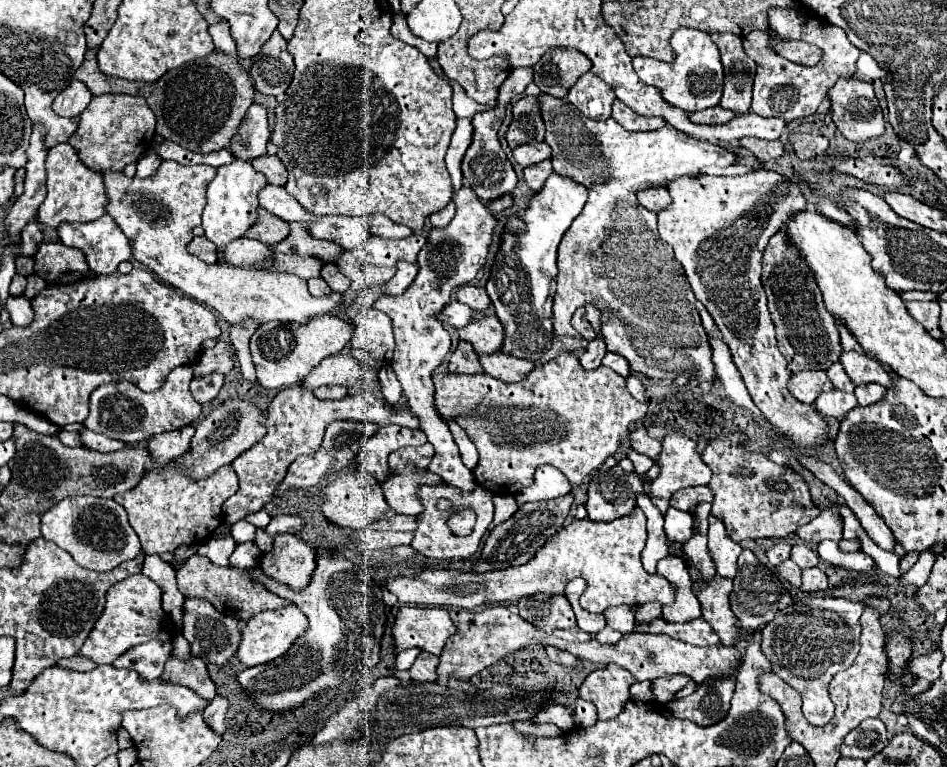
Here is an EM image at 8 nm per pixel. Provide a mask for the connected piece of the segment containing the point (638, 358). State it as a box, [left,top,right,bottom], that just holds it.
[538,93,736,381]

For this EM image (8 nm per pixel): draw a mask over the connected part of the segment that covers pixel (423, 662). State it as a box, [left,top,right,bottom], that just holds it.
[410,651,440,683]

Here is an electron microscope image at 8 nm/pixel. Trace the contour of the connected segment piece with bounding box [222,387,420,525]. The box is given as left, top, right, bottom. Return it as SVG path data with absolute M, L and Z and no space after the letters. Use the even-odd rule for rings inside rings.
M288 387L274 397L274 401L266 411L268 433L246 453L236 457L236 461L232 463L240 487L222 505L224 521L234 525L236 521L244 519L250 513L260 511L266 503L270 503L276 487L286 477L290 463L294 463L298 455L308 455L318 451L324 431L332 421L366 421L366 423L376 423L380 427L400 425L406 429L420 429L418 419L414 419L412 411L396 411L394 407L388 407L384 401L380 401L372 391L362 391L354 397L344 397L338 401L322 401L316 399L314 393L304 387Z

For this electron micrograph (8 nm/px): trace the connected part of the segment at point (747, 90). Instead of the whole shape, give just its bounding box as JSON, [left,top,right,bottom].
[710,33,756,115]

